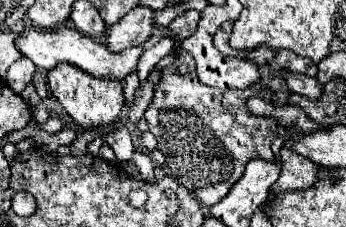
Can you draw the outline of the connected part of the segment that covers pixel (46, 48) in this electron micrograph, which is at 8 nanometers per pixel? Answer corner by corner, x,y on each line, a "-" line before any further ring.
28,25
18,35
16,47
38,69
44,69
44,71
54,69
58,63
72,63
72,65
80,67
82,71
86,71
90,75
108,77
108,79
120,79
120,81
124,81
136,69
136,63
138,63
138,59
142,55
140,47
130,47
130,49
126,49
122,53
112,53
112,51
106,49
106,45
94,41
92,37
82,35
80,31
76,31
74,27
68,27
68,25
54,27
52,31
40,31
38,27

